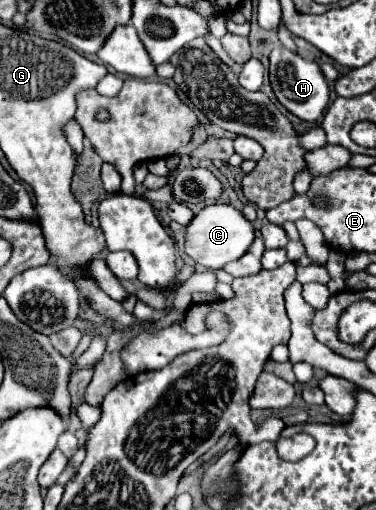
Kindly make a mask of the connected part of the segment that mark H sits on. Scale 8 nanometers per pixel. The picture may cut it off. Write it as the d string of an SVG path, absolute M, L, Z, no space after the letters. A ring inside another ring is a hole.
M276 47L270 53L270 85L278 97L278 101L296 117L304 121L318 121L328 109L330 103L330 87L328 81L324 79L320 65L316 61L304 59L302 55L286 49L286 47Z

